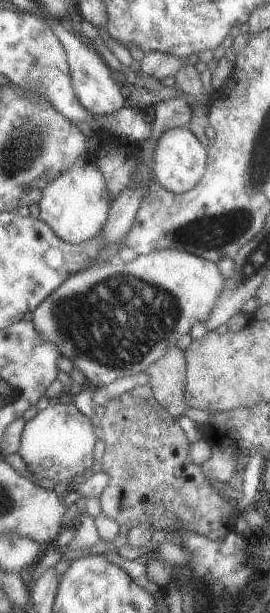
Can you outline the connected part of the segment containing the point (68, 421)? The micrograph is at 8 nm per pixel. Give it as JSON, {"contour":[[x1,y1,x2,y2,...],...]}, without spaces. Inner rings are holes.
{"contour":[[53,401,26,421,19,436,17,453,36,478,66,483,88,473,93,461,92,448,97,439,97,427,93,420,84,416,73,404]]}

